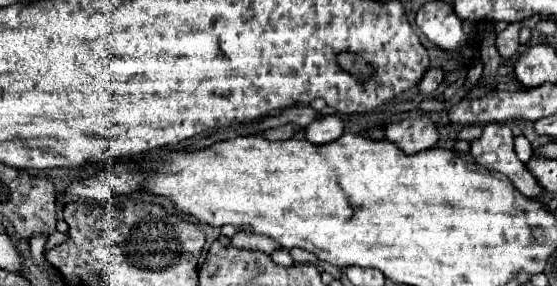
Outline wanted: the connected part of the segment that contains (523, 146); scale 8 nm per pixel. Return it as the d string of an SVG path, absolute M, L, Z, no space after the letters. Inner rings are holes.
M523 134L515 138L515 152L517 152L517 156L519 156L521 162L527 162L527 160L533 156L531 144L529 144L529 140L527 140Z

